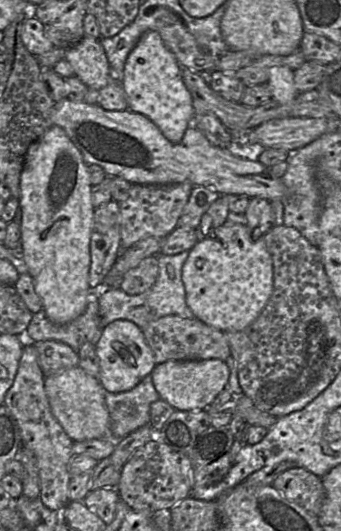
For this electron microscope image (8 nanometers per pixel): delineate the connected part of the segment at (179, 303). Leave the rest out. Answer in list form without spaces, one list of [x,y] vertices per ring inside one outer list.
[[[184,251],[176,255],[157,255],[159,275],[156,283],[139,295],[126,294],[120,288],[109,288],[98,298],[100,326],[104,328],[116,320],[129,320],[143,328],[150,322],[167,315],[177,315],[184,319],[193,319],[194,314],[186,304],[186,292],[182,282],[182,268],[189,255]]]

